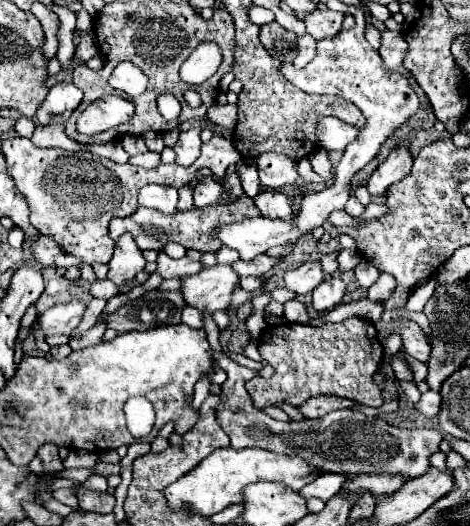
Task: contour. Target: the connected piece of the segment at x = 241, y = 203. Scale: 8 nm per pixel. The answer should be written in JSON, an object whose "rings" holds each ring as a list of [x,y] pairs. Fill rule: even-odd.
{"rings":[[[245,193],[235,203],[211,205],[211,207],[205,207],[205,209],[191,209],[191,211],[185,211],[185,213],[177,211],[173,215],[163,215],[159,211],[139,207],[133,215],[129,215],[125,219],[113,219],[109,223],[109,235],[111,235],[113,241],[119,241],[119,237],[123,233],[131,233],[141,251],[145,251],[145,249],[163,249],[165,243],[173,241],[173,243],[183,245],[185,249],[197,249],[197,251],[215,253],[221,247],[221,243],[211,237],[211,231],[215,227],[231,223],[231,221],[243,221],[245,217],[257,217],[257,215],[259,215],[259,209],[253,205],[251,197],[247,197]]]}

